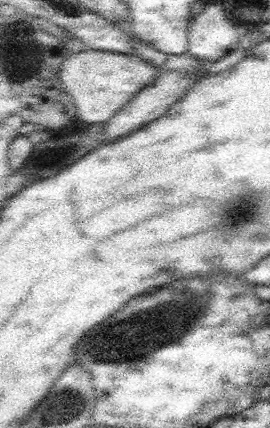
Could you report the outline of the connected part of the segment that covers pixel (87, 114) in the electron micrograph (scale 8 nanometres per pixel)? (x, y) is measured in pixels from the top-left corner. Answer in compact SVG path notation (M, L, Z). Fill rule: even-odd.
M70 50L68 60L60 64L58 72L64 92L76 104L76 118L86 124L108 122L114 118L140 90L158 80L158 68L136 54L116 54L108 50Z

